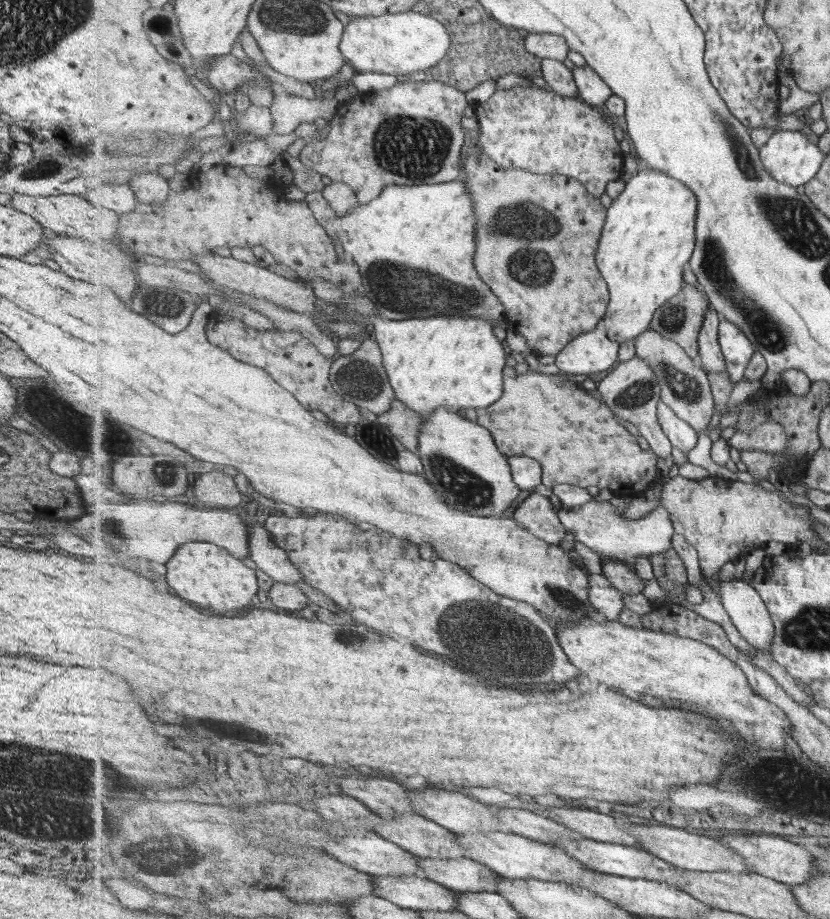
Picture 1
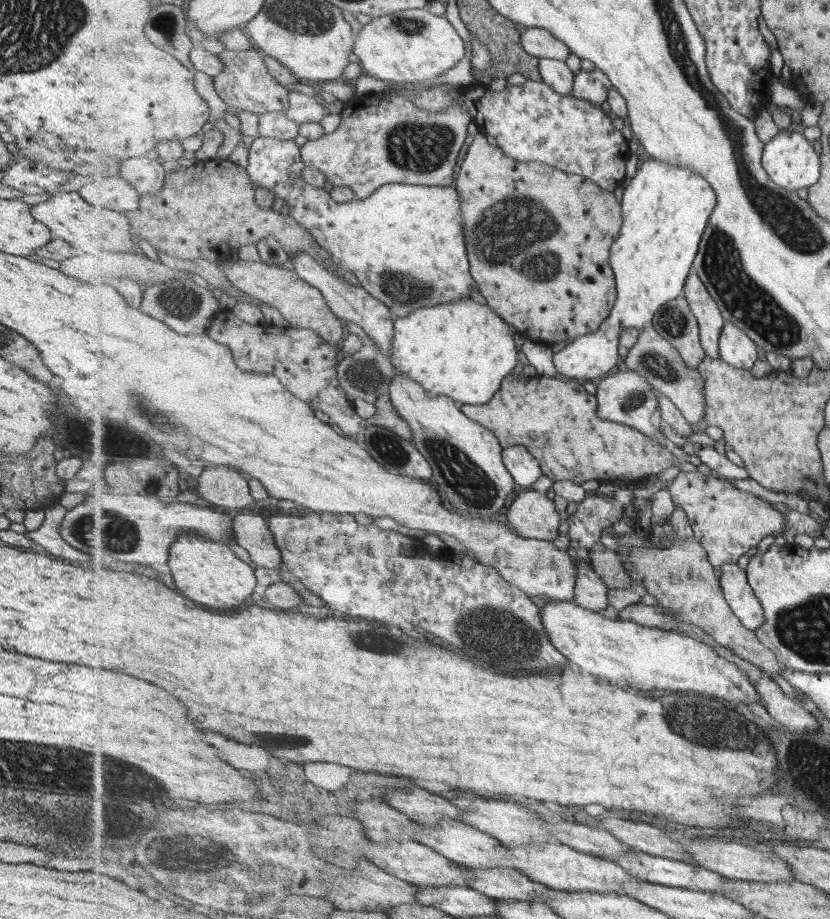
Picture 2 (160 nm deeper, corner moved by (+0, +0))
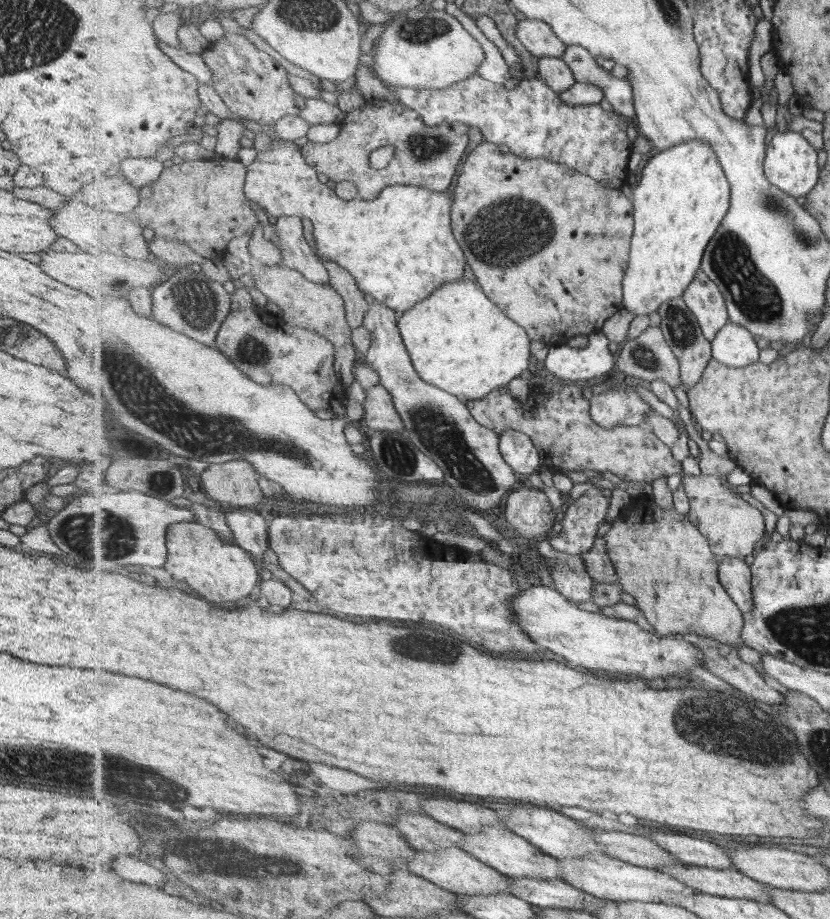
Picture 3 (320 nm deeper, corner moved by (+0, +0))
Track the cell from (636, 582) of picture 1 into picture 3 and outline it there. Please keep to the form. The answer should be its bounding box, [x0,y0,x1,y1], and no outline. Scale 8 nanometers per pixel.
[582,537,622,584]

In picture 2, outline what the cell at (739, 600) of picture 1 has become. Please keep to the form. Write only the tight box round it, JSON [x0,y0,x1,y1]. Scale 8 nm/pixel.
[720,563,767,632]

